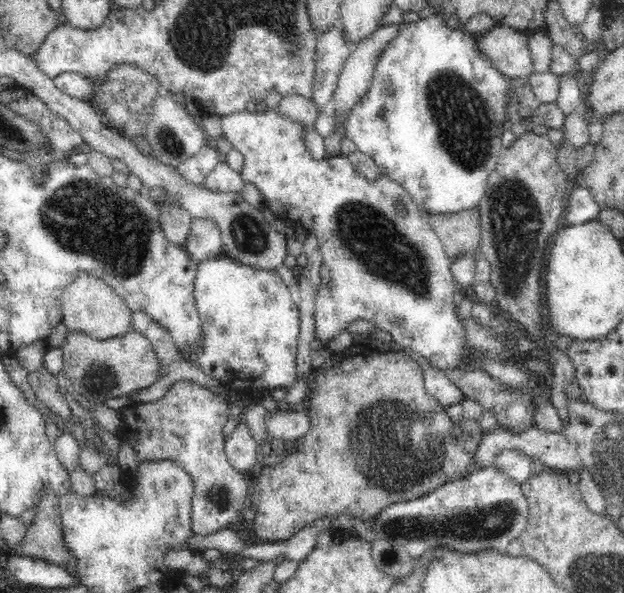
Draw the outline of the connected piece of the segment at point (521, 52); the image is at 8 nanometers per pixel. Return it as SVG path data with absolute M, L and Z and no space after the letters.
M497 25L491 31L473 37L477 50L509 79L527 79L533 73L533 58L527 34Z

